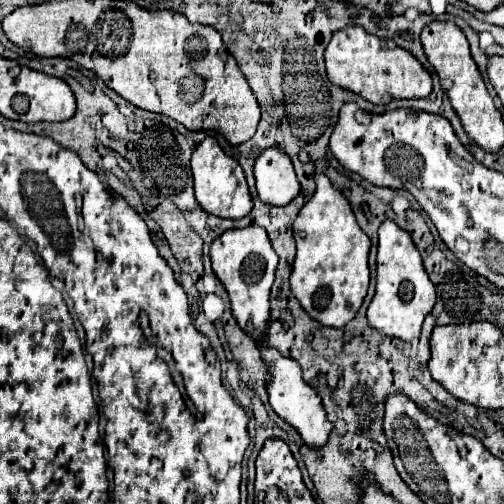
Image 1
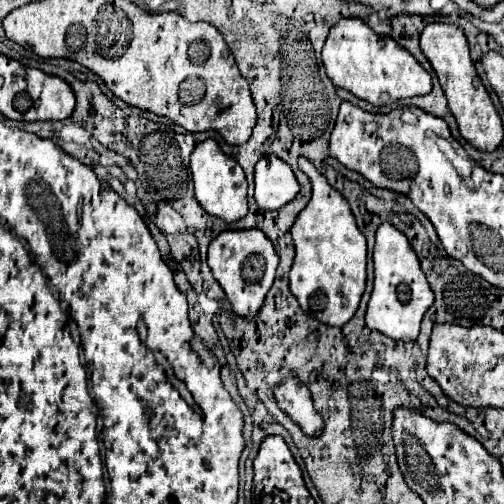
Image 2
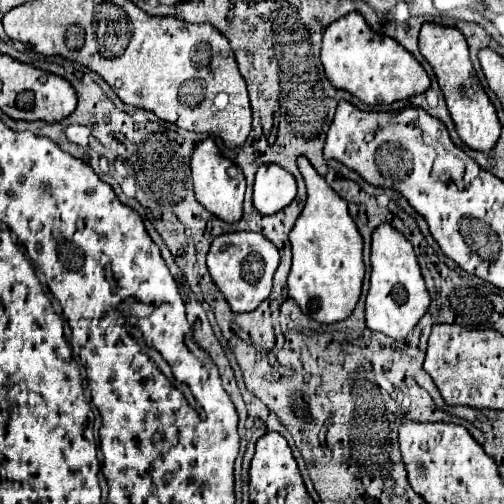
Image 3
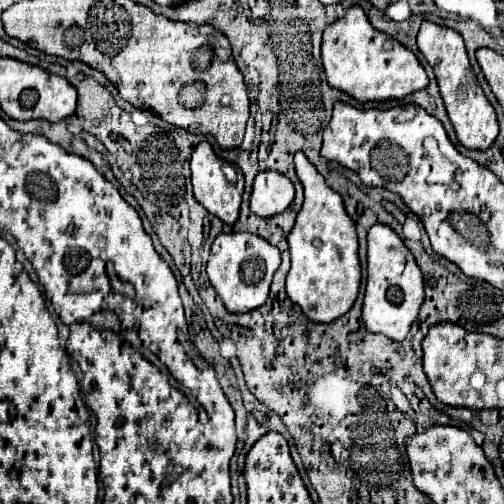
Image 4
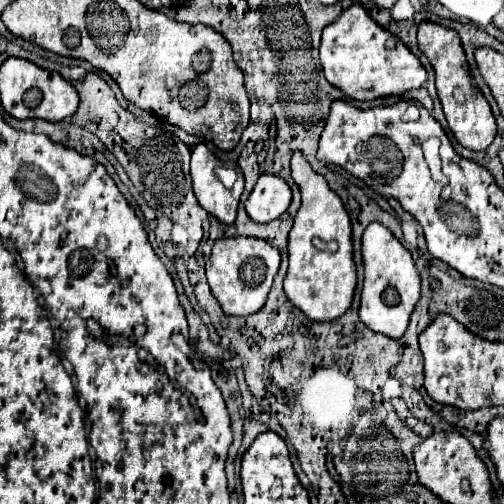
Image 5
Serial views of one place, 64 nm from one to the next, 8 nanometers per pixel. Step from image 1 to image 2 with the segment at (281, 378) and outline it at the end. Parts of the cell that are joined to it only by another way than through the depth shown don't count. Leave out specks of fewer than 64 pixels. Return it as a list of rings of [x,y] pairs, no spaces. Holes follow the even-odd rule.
[[[286,380],[282,384],[282,388],[276,390],[276,400],[278,400],[278,406],[296,424],[300,424],[306,434],[320,434],[322,432],[322,420],[314,412],[312,396],[296,380]]]

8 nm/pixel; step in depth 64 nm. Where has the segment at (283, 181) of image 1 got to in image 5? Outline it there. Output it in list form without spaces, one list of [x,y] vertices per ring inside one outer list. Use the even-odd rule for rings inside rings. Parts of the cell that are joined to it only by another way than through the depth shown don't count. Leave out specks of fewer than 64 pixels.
[[[262,174],[246,200],[246,212],[256,224],[268,224],[280,218],[292,200],[290,186],[272,174]]]

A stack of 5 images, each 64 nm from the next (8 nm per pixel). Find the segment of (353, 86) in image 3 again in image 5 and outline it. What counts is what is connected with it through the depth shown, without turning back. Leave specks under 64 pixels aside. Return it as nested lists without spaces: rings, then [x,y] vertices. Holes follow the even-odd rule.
[[[352,4],[322,32],[320,64],[326,80],[352,100],[400,96],[412,88],[420,88],[428,78],[426,68],[406,44],[400,40],[398,44],[392,44],[394,40],[394,34],[376,24],[362,4]]]

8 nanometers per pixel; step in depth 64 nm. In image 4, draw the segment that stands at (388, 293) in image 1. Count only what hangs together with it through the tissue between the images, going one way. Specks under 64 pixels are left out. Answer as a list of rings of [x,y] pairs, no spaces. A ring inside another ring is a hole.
[[[374,224],[368,230],[368,280],[362,306],[362,320],[366,328],[400,342],[406,338],[412,322],[416,320],[422,300],[422,272],[416,266],[412,252],[390,226]]]

